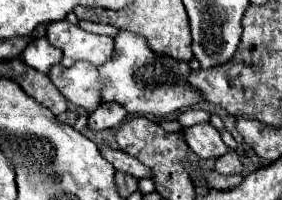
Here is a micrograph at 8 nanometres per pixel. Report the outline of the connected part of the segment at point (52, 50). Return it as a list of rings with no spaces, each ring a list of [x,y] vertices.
[[[40,37],[38,41],[34,39],[34,41],[28,43],[28,47],[22,51],[20,59],[22,59],[26,65],[34,67],[36,71],[48,73],[48,69],[50,69],[52,65],[60,63],[62,53],[60,53],[60,49],[56,49],[54,45],[50,45],[50,43],[46,41],[46,37]]]

